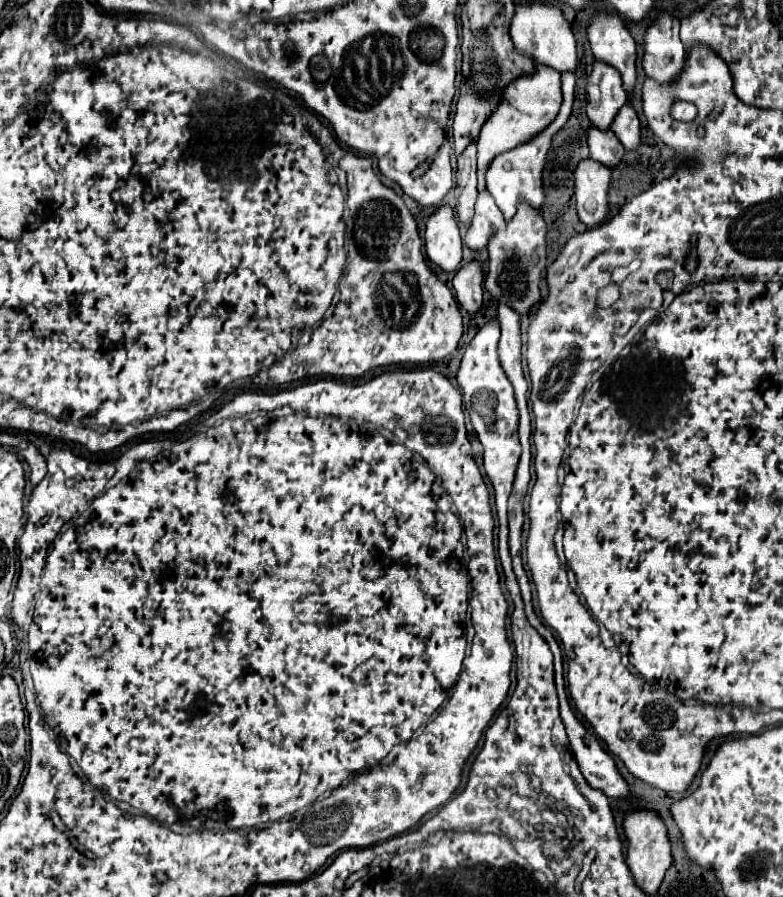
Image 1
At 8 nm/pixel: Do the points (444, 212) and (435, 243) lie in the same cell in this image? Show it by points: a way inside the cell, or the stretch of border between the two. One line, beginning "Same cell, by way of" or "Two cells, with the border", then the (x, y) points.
Same cell, by way of (436, 243)

